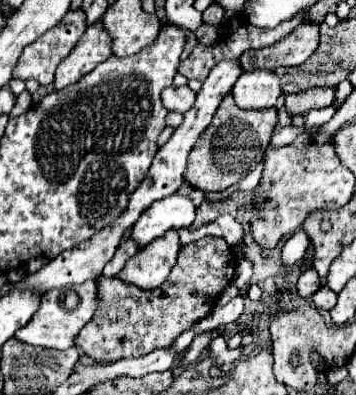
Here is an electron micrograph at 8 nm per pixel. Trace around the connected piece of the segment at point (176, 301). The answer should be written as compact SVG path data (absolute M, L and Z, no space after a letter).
M204 237L200 241L182 245L172 273L158 289L144 291L144 289L138 289L136 285L124 285L124 281L118 277L110 277L110 279L100 277L98 279L98 309L94 317L90 319L90 323L78 333L74 345L96 363L114 363L114 361L130 359L130 357L144 357L156 349L170 349L186 329L190 329L196 321L200 321L214 309L214 303L218 295L222 293L222 289L228 283L232 283L234 267L236 267L236 255L228 247L228 243L222 237Z

